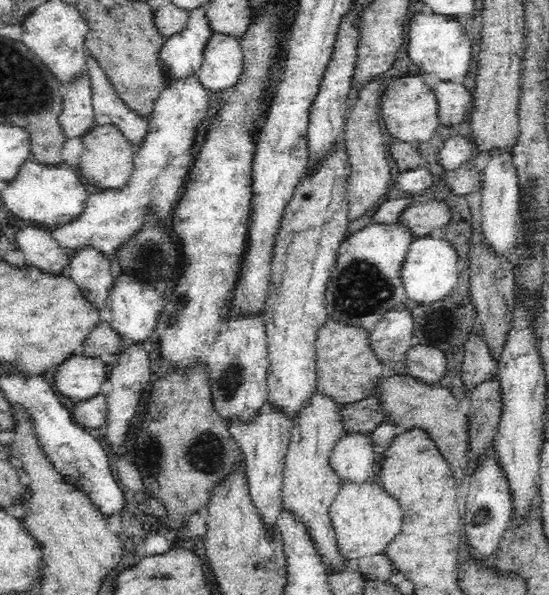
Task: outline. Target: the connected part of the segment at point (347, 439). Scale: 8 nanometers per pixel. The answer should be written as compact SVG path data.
M345 432L333 448L330 465L342 482L363 483L374 474L374 447L371 432Z

